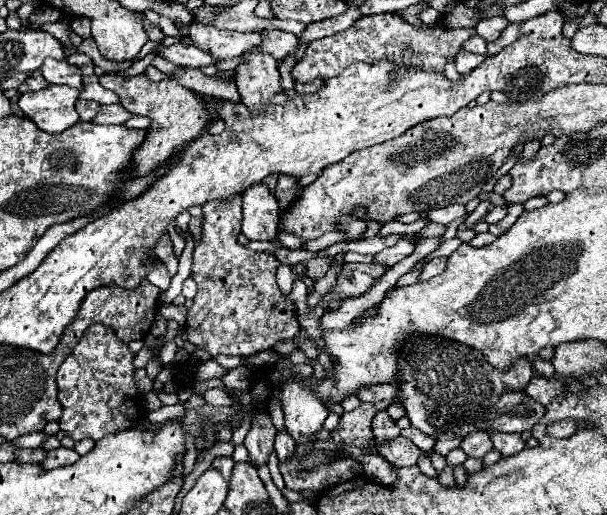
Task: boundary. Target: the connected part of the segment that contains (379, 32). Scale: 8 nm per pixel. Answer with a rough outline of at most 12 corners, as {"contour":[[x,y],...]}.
{"contour":[[365,16],[311,42],[295,82],[389,58],[443,70],[475,30]]}

